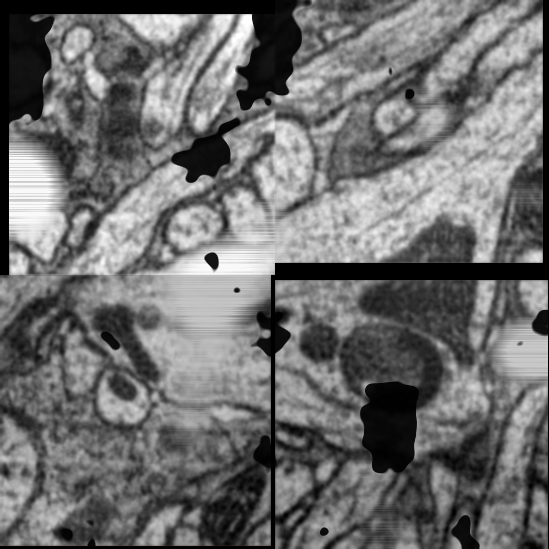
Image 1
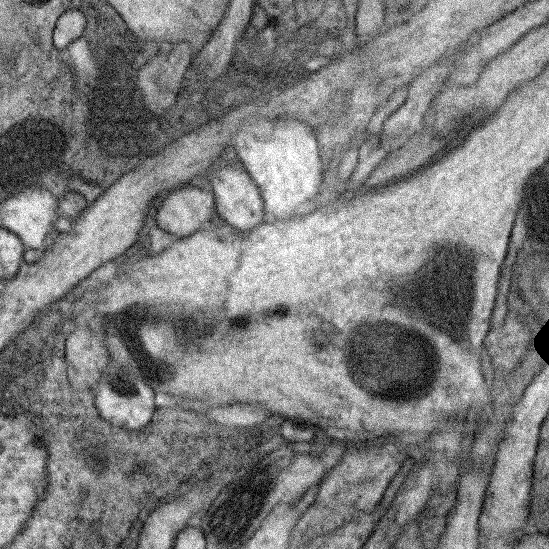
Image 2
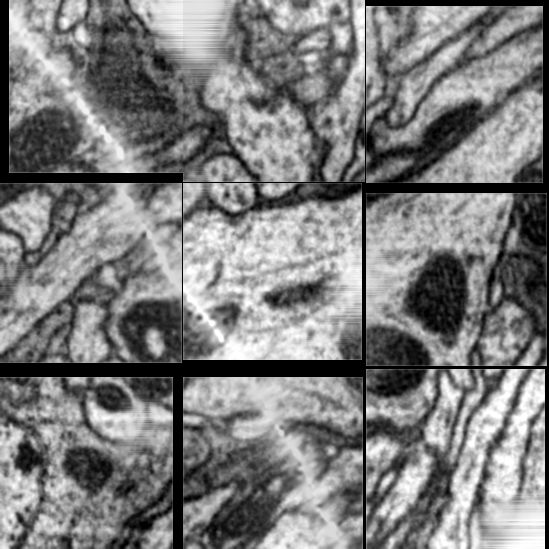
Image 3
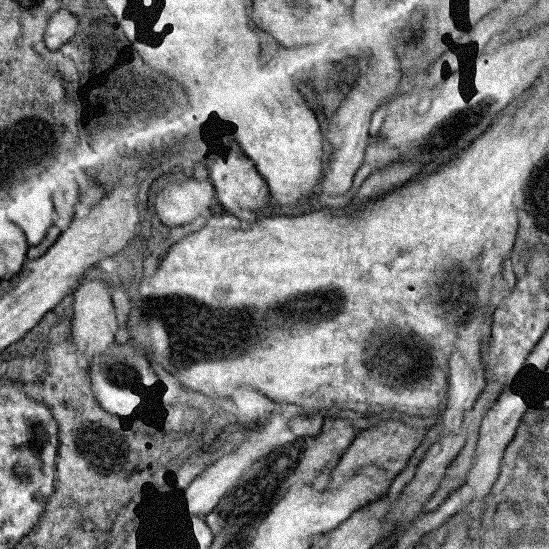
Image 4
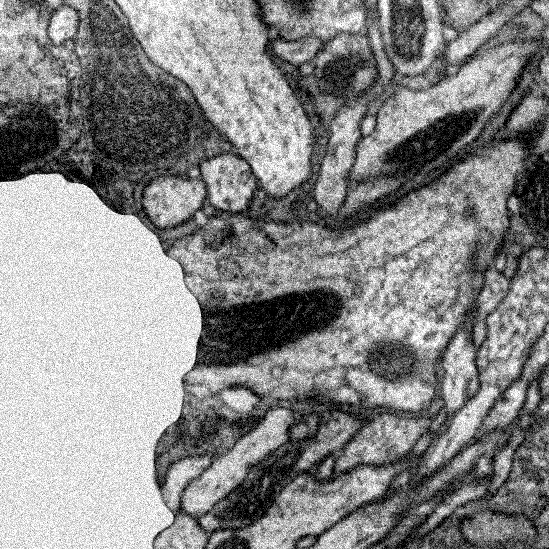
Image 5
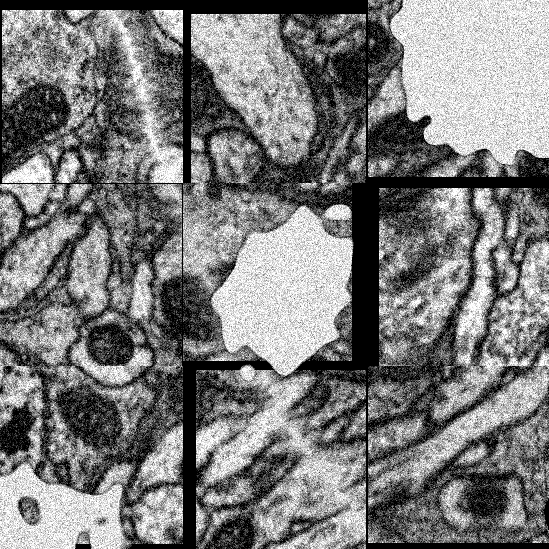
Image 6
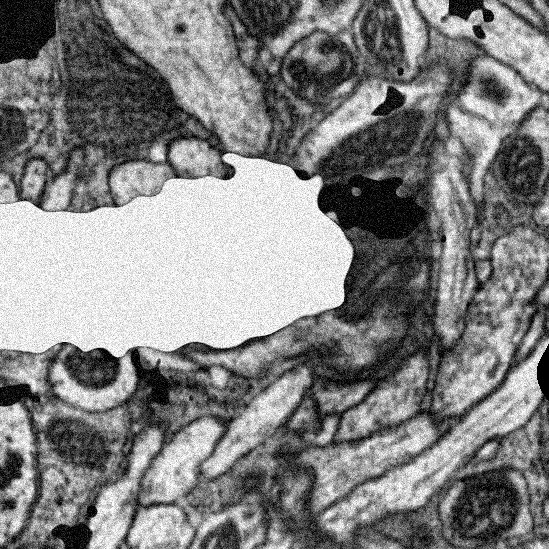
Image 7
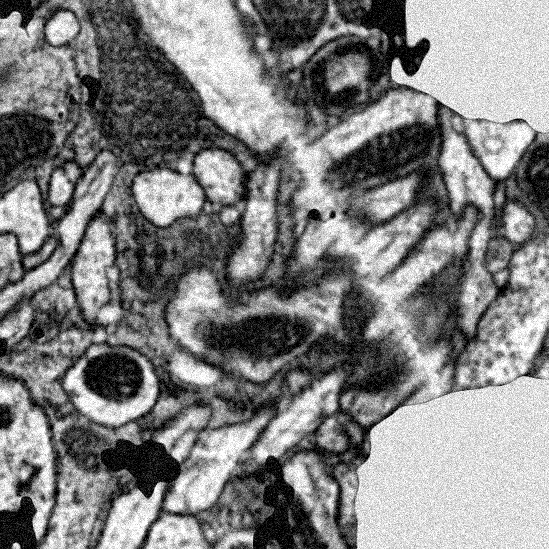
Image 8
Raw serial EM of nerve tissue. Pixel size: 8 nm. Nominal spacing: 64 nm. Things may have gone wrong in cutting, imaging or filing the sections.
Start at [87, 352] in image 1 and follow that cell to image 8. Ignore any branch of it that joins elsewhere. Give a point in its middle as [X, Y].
[97, 250]

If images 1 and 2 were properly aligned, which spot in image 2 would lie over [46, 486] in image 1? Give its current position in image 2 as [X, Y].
[50, 490]

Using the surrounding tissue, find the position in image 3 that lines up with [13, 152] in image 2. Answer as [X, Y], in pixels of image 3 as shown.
[25, 147]

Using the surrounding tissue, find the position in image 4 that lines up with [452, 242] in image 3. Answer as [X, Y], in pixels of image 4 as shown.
[464, 235]

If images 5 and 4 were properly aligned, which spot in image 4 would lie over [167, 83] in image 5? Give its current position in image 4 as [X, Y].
[162, 87]

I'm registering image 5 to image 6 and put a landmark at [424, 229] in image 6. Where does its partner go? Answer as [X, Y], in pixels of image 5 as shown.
[413, 247]

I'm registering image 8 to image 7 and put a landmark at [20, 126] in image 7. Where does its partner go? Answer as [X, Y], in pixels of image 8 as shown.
[50, 136]

